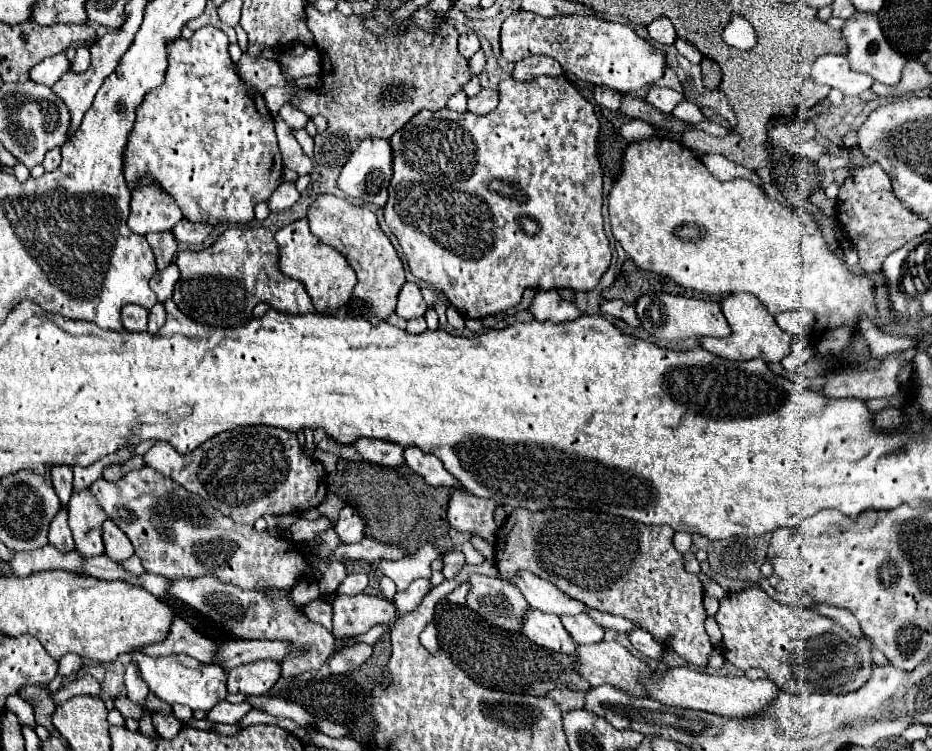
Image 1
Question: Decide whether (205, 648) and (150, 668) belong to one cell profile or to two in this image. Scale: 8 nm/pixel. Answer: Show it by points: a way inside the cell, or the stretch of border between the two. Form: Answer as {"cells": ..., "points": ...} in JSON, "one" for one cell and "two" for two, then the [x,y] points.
{"cells":"two","points":[[138,650],[138,652],[154,658],[183,654],[207,665],[214,664]]}

